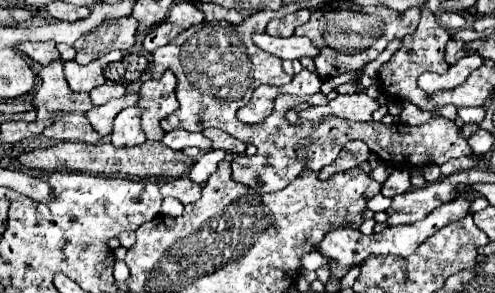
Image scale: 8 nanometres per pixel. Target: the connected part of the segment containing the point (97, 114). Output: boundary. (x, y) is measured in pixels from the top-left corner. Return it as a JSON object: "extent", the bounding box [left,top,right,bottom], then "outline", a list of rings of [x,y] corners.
{"extent":[87,94,137,136],"outline":[[[125,94],[123,98],[113,98],[103,106],[93,106],[87,116],[91,126],[95,128],[95,132],[99,132],[101,136],[109,136],[113,130],[113,118],[117,116],[117,112],[121,112],[127,106],[135,106],[137,104],[137,96],[135,94]]]}

